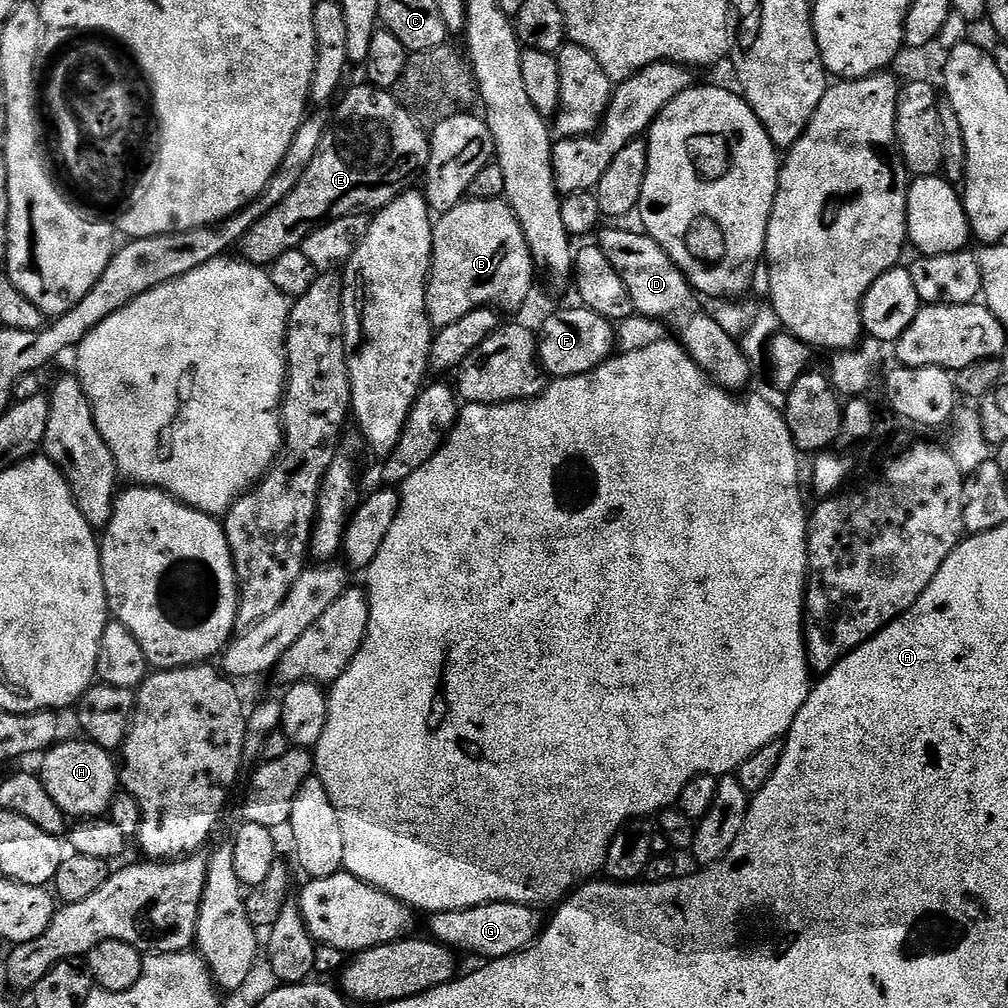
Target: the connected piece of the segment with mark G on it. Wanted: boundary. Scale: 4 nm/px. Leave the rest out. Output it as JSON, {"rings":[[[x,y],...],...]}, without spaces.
{"rings":[[[494,902],[483,904],[473,908],[462,910],[446,910],[445,912],[434,912],[427,917],[427,935],[435,940],[437,944],[445,944],[446,947],[455,950],[457,953],[469,952],[472,956],[481,956],[481,961],[497,960],[513,956],[516,952],[530,947],[539,937],[545,923],[545,917],[540,917],[541,909],[530,904],[507,904],[506,902]]]}

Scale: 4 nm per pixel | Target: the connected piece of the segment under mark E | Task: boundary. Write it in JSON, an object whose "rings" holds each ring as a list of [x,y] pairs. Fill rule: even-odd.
{"rings":[[[363,86],[364,88],[352,88],[348,93],[343,93],[344,101],[336,108],[336,117],[331,117],[328,129],[324,132],[322,142],[318,146],[318,154],[314,154],[314,162],[306,166],[306,174],[298,181],[298,186],[270,210],[240,239],[238,252],[248,263],[257,266],[267,266],[274,262],[286,250],[294,250],[300,247],[300,243],[309,236],[312,231],[321,224],[327,224],[330,220],[337,220],[343,216],[360,214],[367,210],[375,214],[384,208],[394,198],[398,198],[403,192],[409,191],[412,184],[421,179],[422,173],[428,167],[428,155],[430,154],[430,136],[411,114],[396,101],[391,91]]]}

